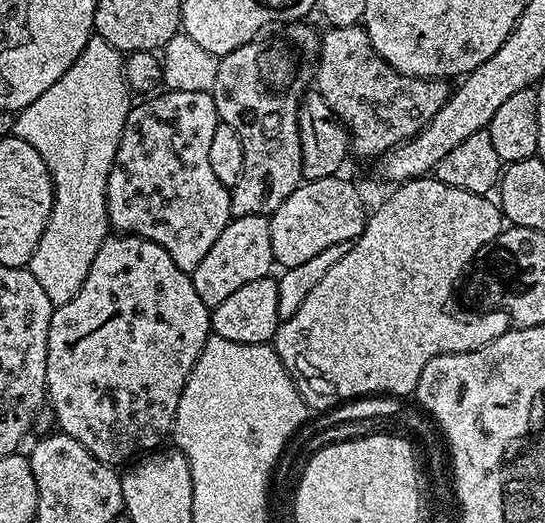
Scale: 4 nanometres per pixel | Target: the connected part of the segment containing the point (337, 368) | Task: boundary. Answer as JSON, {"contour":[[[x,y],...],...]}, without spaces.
{"contour":[[[434,175],[425,177],[414,177],[411,181],[405,181],[394,186],[395,189],[383,202],[380,203],[376,209],[367,218],[367,226],[364,227],[363,233],[360,237],[355,238],[353,244],[348,248],[345,259],[340,259],[335,266],[321,278],[321,283],[317,283],[317,287],[313,287],[313,291],[309,291],[309,296],[305,298],[305,303],[301,303],[301,307],[297,307],[297,315],[280,320],[279,330],[275,333],[273,338],[273,346],[276,355],[280,357],[281,363],[286,367],[292,377],[295,378],[295,385],[299,388],[299,394],[303,396],[303,402],[307,405],[308,410],[326,411],[340,406],[344,402],[354,401],[355,398],[369,397],[372,395],[390,395],[398,399],[410,398],[417,387],[417,379],[421,379],[421,371],[425,371],[425,363],[429,363],[429,359],[433,359],[442,353],[464,353],[465,351],[473,351],[479,349],[483,345],[488,345],[493,339],[497,339],[501,335],[505,335],[509,328],[509,318],[506,313],[502,311],[475,311],[472,312],[471,321],[462,321],[453,310],[450,309],[451,296],[457,293],[457,282],[464,276],[467,264],[473,259],[473,255],[477,255],[477,251],[481,251],[481,247],[485,247],[485,243],[489,243],[496,235],[504,232],[505,218],[496,202],[490,196],[483,196],[481,194],[474,194],[473,191],[461,191],[461,187],[449,187],[444,181],[439,181]]]}

